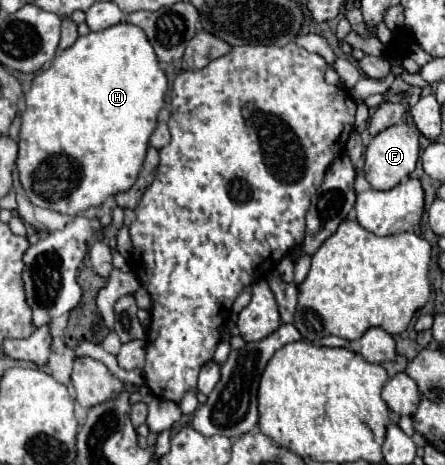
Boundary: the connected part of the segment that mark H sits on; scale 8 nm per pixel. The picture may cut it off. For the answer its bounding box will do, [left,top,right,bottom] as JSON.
[17,22,167,216]

